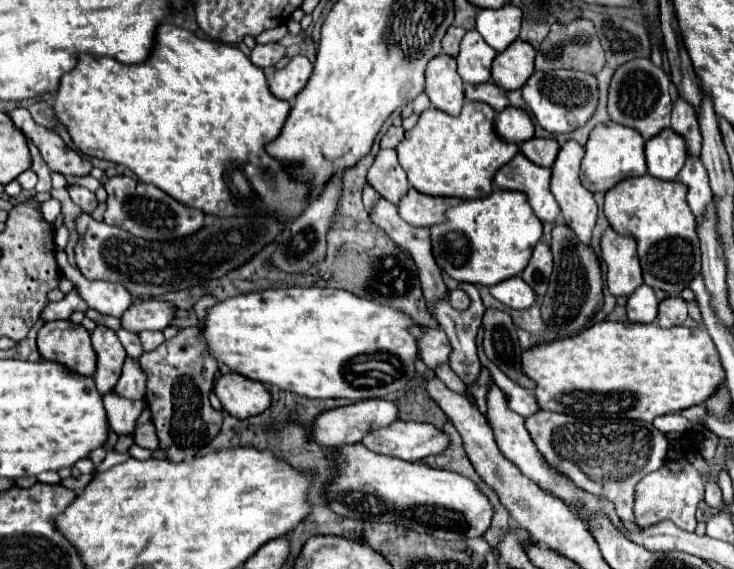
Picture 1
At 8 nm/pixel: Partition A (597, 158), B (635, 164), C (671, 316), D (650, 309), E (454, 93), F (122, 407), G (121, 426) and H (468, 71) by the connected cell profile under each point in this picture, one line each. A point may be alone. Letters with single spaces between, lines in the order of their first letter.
A B
C
D
E
F G
H

